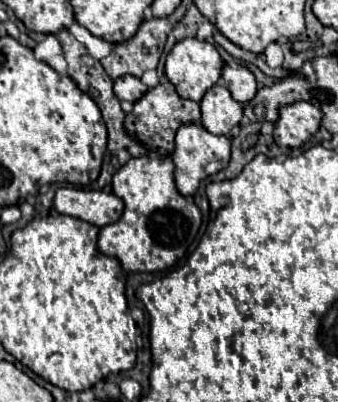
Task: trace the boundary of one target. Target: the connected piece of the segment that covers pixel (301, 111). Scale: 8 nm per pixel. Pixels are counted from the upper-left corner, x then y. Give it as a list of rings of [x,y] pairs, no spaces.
[[[293,102],[279,106],[273,138],[277,146],[301,148],[321,126],[321,114],[309,102]]]

